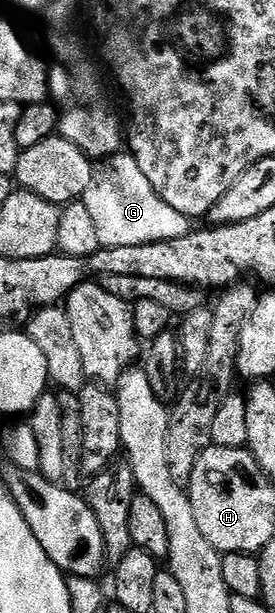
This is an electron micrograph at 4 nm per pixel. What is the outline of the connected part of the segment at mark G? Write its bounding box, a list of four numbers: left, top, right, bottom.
[84,152,191,248]

